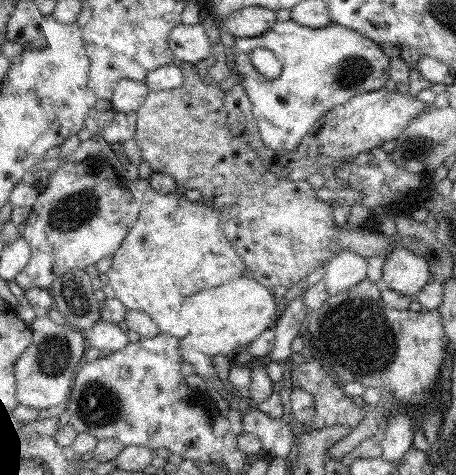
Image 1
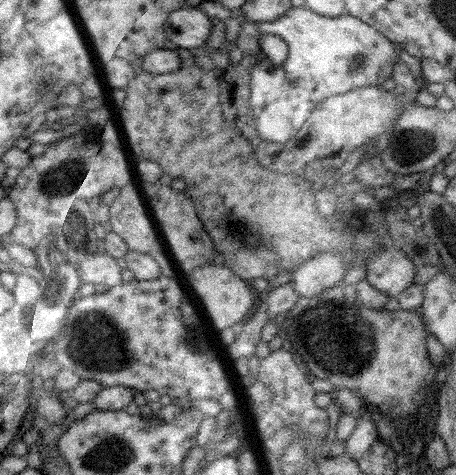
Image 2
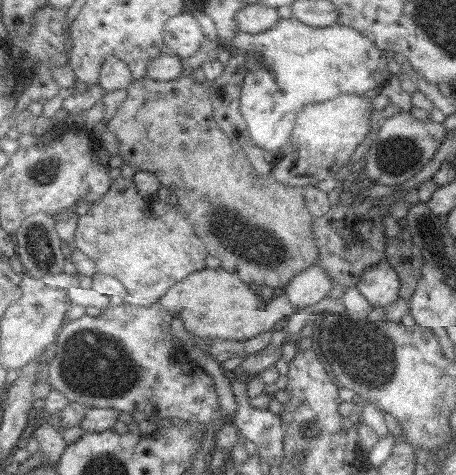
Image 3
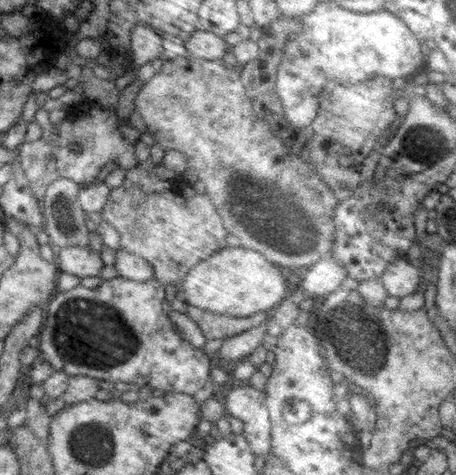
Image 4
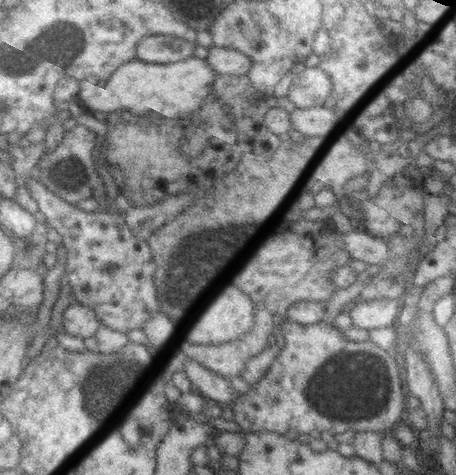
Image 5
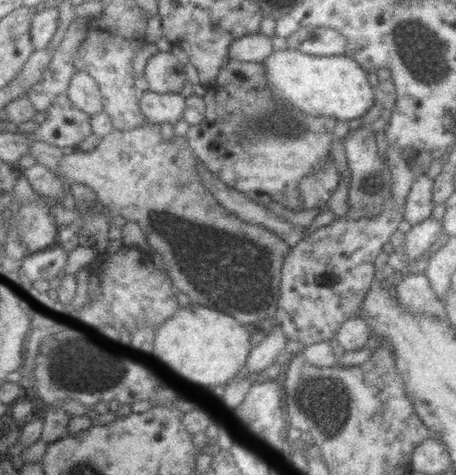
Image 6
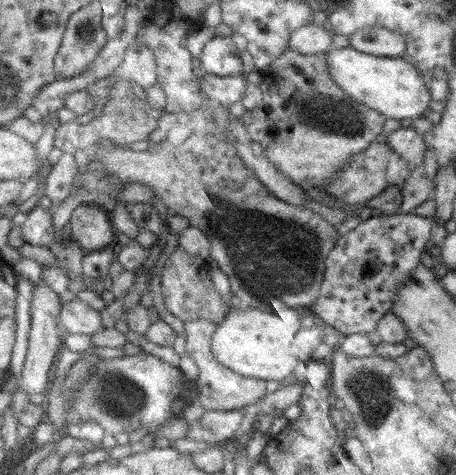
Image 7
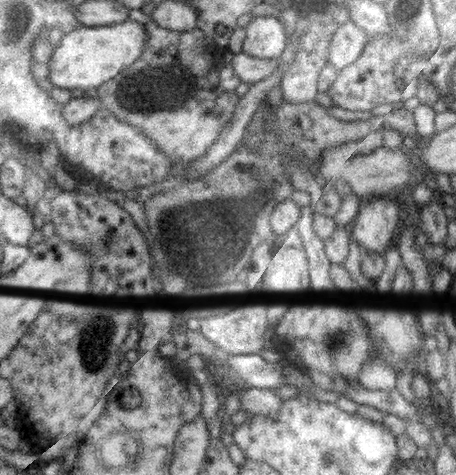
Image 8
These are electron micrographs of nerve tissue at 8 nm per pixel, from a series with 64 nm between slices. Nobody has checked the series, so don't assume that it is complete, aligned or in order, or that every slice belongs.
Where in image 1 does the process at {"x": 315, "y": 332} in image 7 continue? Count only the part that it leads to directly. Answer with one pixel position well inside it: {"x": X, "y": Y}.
{"x": 345, "y": 269}

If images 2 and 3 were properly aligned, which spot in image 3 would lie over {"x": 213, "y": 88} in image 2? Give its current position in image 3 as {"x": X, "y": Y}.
{"x": 205, "y": 97}

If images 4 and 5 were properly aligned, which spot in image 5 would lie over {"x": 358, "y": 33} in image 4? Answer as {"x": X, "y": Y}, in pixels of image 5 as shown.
{"x": 164, "y": 85}

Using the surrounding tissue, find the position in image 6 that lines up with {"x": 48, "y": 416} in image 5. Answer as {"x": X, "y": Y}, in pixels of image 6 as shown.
{"x": 378, "y": 436}

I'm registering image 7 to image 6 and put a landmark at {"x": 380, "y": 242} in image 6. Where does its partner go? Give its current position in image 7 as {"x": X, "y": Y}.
{"x": 425, "y": 240}

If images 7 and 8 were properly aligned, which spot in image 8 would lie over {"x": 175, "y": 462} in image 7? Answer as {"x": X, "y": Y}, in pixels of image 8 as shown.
{"x": 285, "y": 409}

